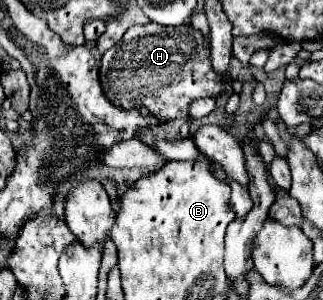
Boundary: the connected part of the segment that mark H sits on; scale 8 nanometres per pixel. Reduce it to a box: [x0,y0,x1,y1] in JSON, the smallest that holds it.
[101,23,231,123]

